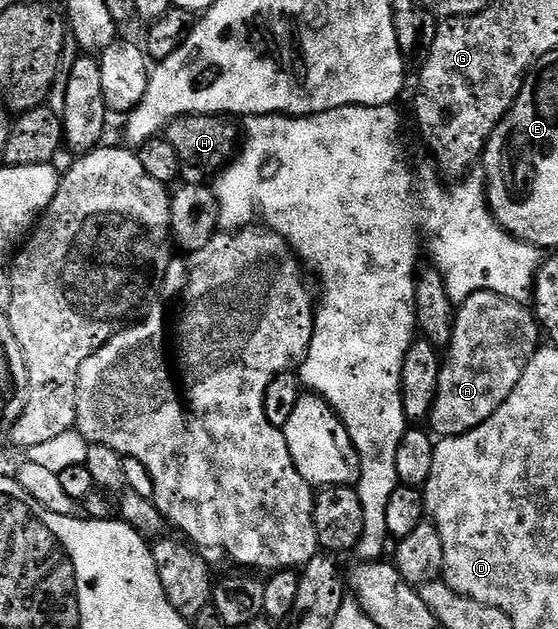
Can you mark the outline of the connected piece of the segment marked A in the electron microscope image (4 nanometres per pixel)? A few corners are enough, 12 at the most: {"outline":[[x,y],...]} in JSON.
{"outline":[[459,303],[431,433],[456,438],[508,399],[541,345],[527,305]]}

